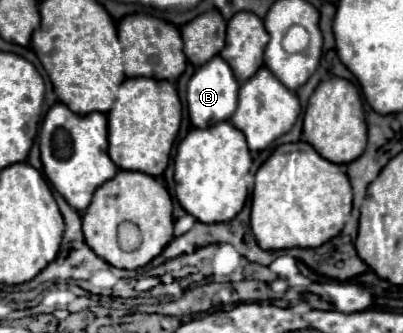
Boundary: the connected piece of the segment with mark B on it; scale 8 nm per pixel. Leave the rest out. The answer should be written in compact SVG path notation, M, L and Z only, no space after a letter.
M222 57L210 59L206 65L198 67L188 83L188 113L194 127L210 127L214 123L220 123L222 119L230 119L234 113L236 101L238 101L238 81L234 79L234 73L230 71L230 65Z

